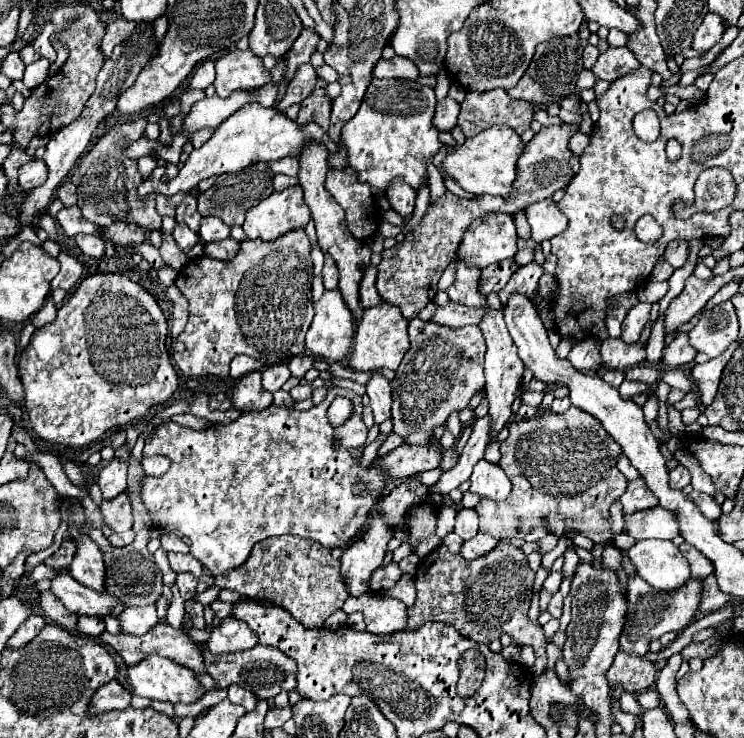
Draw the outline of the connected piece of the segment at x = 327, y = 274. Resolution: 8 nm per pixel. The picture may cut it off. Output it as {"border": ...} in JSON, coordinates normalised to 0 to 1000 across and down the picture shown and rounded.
{"border":[[[438,344],[438,358],[433,366],[433,377],[435,377],[435,388],[438,393],[452,393],[454,390],[454,366],[452,366],[452,355],[446,350],[441,350]]]}

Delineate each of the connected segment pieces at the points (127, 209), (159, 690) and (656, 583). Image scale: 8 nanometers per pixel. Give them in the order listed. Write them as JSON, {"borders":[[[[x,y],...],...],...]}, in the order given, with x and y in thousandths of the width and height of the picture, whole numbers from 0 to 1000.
{"borders":[[[[183,157],[164,168],[151,171],[129,192],[129,198],[118,209],[110,211],[108,222],[97,230],[94,247],[105,257],[105,279],[116,298],[134,304],[134,306],[148,306],[156,298],[172,298],[172,301],[183,301],[185,306],[191,306],[202,314],[215,312],[218,295],[210,287],[207,266],[185,263],[185,252],[194,244],[191,236],[185,233],[185,225],[183,225],[185,220],[167,209],[167,203],[194,182],[194,173],[196,173],[194,157]]],[[[212,886],[172,905],[172,916],[183,943],[223,949],[231,954],[255,954],[277,940],[277,932],[263,921],[258,908],[237,902],[237,897]]],[[[876,729],[876,732],[855,732],[855,737],[847,745],[841,745],[841,751],[849,759],[849,764],[855,767],[855,775],[874,794],[879,794],[882,799],[903,802],[903,797],[919,794],[919,789],[927,780],[925,762],[919,762],[919,753],[914,751],[911,740],[906,740],[903,732],[882,732],[882,729]]]]}

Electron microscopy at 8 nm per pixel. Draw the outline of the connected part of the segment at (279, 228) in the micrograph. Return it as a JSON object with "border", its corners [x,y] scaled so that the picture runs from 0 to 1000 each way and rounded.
{"border":[[[384,255],[368,260],[347,279],[333,285],[328,301],[328,317],[333,322],[349,322],[355,328],[371,325],[387,312],[409,309],[417,298],[417,282],[406,271],[406,255]]]}

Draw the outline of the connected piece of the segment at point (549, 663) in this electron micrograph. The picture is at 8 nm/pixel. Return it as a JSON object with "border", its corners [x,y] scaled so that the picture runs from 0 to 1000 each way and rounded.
{"border":[[[737,870],[737,875],[734,875],[734,905],[745,905],[745,900],[750,894],[755,894],[755,878]]]}

